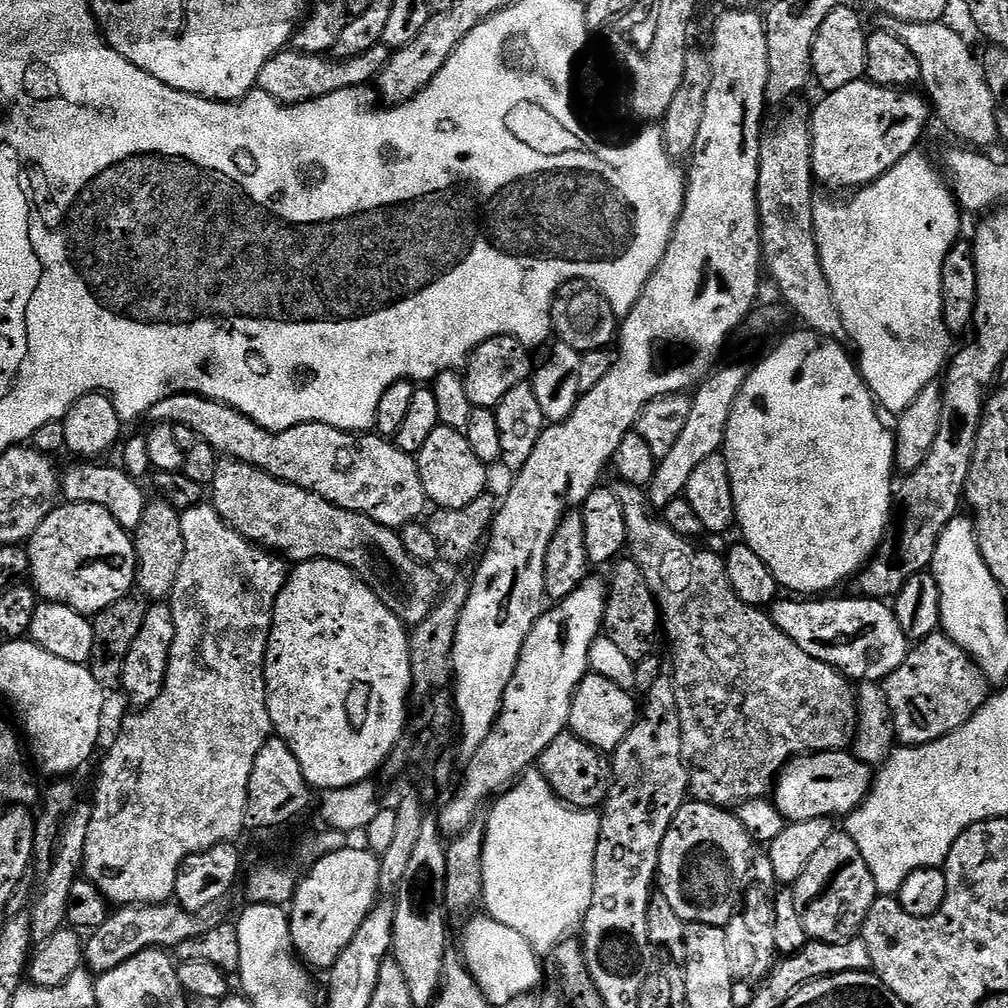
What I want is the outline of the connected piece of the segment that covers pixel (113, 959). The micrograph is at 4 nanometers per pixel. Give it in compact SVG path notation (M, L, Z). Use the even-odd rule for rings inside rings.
M126 904L117 907L102 922L102 926L91 929L89 938L82 948L82 960L92 974L109 972L114 966L122 966L134 954L147 948L175 950L186 938L194 938L198 934L206 934L206 930L214 930L222 922L221 909L213 906L206 910L188 912L181 904Z

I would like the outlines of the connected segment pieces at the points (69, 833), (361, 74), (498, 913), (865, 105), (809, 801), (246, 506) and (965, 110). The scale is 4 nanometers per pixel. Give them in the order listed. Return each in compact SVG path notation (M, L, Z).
M68 778L57 779L49 789L44 792L42 807L48 817L56 820L64 818L60 836L56 842L56 848L50 860L50 866L43 874L32 906L28 910L28 917L31 922L31 938L33 945L39 946L42 942L57 932L60 928L65 927L67 923L68 907L67 899L70 898L70 889L80 874L83 867L85 838L88 833L89 818L91 816L91 807L84 804L76 810L70 811L76 802L77 790L72 786L73 781Z
M382 42L370 46L370 50L366 50L366 54L358 54L354 58L345 60L337 60L328 54L281 50L275 52L264 63L256 79L256 84L259 91L270 94L270 98L274 98L282 105L301 104L310 102L314 98L329 96L338 90L363 89L367 80L368 83L375 81L382 66L386 66L389 55L389 48Z
M539 770L525 772L497 800L500 801L493 806L484 824L484 849L480 859L483 911L502 922L502 926L518 930L518 934L530 942L533 952L547 954L571 933L568 931L572 927L575 929L583 921L584 912L590 906L601 813L574 808L559 800Z
M861 78L850 82L850 86L842 86L838 90L821 95L821 100L817 102L816 108L811 109L810 115L812 118L812 175L817 181L820 180L824 184L829 184L832 188L852 188L848 190L859 190L866 184L877 180L879 176L885 176L888 171L893 168L898 162L902 162L902 158L909 156L911 152L917 151L920 139L924 136L924 131L928 128L928 112L930 116L930 104L927 99L919 91L916 90L901 90L898 88L887 88L882 84L874 84L867 78Z
M848 750L796 754L780 769L776 777L774 803L788 822L814 820L823 816L844 818L859 807L868 795L873 775L873 769Z
M220 458L218 470L214 473L214 482L210 486L210 503L227 524L239 530L253 544L261 545L285 557L293 556L293 561L296 562L333 560L346 565L372 587L380 601L396 617L403 620L405 625L414 626L422 622L422 618L430 614L442 591L442 584L436 581L436 576L432 573L433 569L413 558L402 546L402 538L397 529L382 526L374 522L374 518L361 512L331 504L317 492L311 492L308 488L299 488L285 480L278 480L261 468L255 468L241 460Z
M948 22L904 24L902 30L902 39L906 46L910 46L914 58L918 58L922 88L935 115L937 112L941 122L954 135L969 140L964 142L977 149L984 150L987 149L987 144L997 143L1000 134L996 125L998 98L990 90L984 65L978 56L972 53L971 46Z

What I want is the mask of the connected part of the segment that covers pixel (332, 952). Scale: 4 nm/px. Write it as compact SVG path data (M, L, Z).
M349 846L336 853L327 853L312 864L313 868L303 877L299 877L295 892L290 901L288 921L290 922L290 934L292 935L292 947L295 955L309 969L321 968L327 970L332 963L350 946L350 938L358 934L358 926L370 914L370 910L378 903L380 891L380 858L375 852L368 851L367 847Z

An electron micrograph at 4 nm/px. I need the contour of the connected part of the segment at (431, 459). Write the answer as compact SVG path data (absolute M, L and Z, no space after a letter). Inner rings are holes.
M443 426L436 428L434 434L430 434L430 438L426 438L426 446L422 446L422 450L415 453L415 457L418 474L422 478L425 497L431 503L433 500L437 509L465 508L470 506L470 502L474 502L474 498L485 495L487 488L484 487L488 484L489 469L480 461L478 454L474 454L474 450L470 450L470 442L464 437L461 429Z

